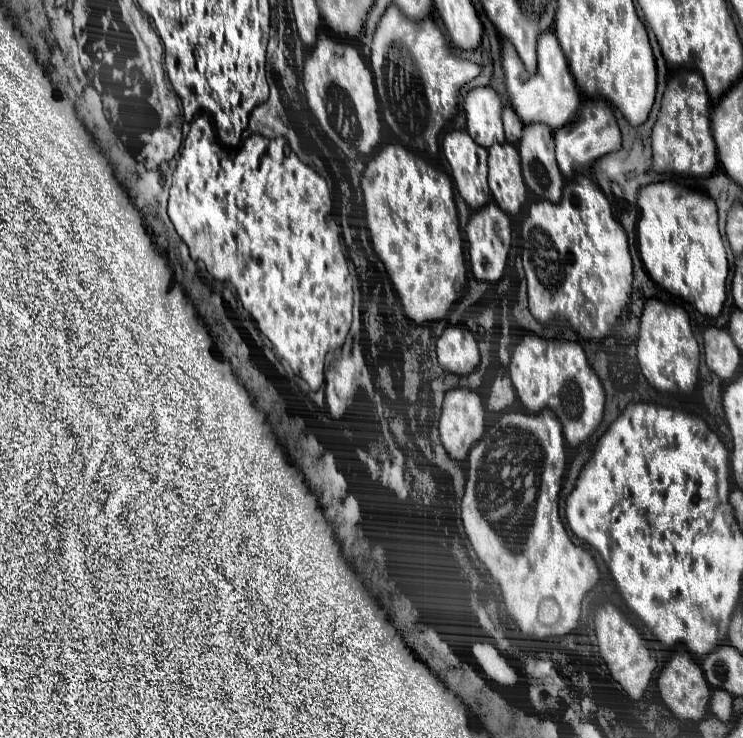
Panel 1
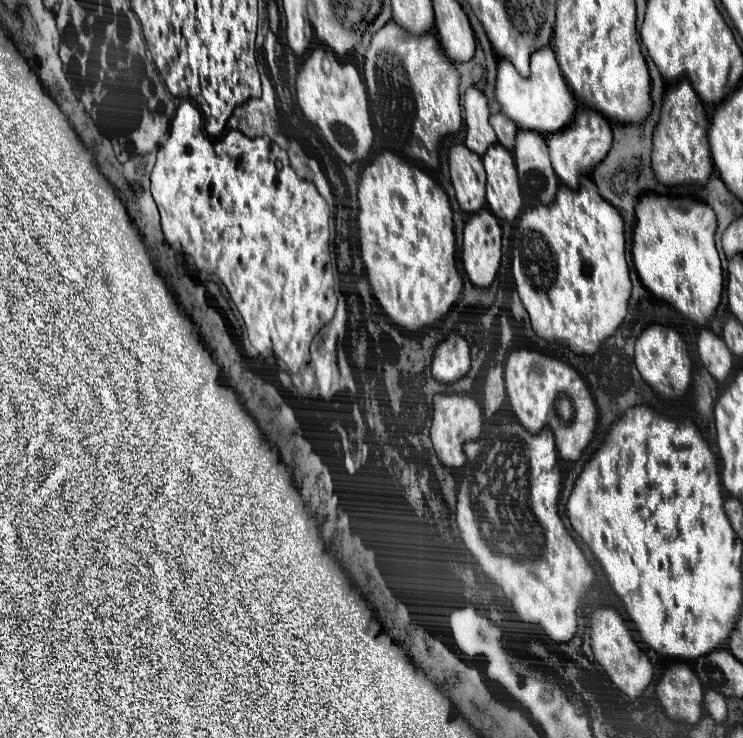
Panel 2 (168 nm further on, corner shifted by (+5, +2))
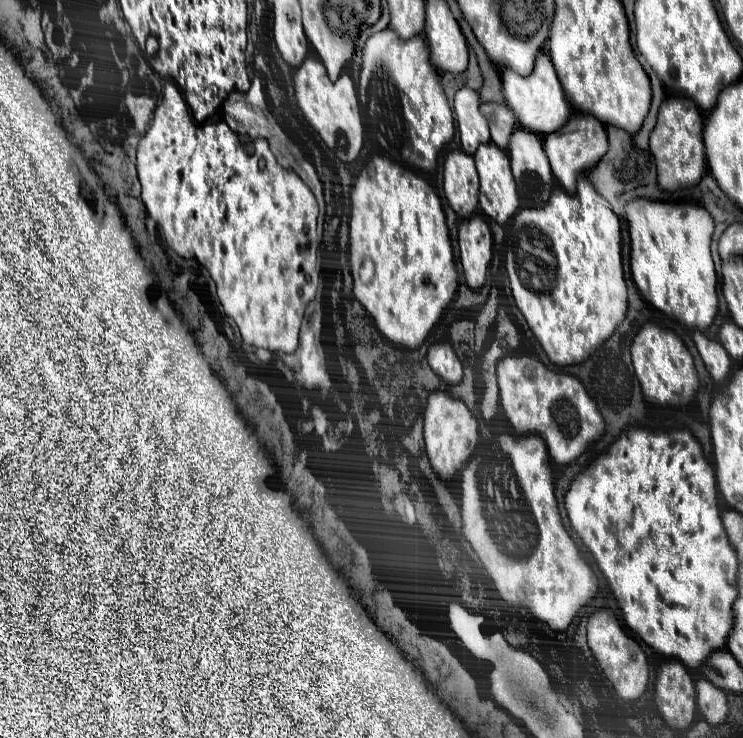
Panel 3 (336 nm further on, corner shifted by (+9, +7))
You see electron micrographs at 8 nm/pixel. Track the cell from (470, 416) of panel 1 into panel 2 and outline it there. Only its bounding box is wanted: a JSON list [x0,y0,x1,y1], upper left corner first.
[430,395,482,469]

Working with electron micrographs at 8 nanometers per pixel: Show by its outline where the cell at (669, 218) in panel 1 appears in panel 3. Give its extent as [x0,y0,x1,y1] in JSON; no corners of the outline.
[626,198,718,330]

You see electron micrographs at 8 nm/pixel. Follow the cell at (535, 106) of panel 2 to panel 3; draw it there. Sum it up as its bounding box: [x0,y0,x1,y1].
[502,52,570,136]

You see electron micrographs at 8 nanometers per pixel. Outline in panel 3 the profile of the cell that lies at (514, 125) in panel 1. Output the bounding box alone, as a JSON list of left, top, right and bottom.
[480,104,516,150]

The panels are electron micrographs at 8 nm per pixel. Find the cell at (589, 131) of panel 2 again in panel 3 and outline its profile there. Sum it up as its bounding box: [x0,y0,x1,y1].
[544,114,608,195]

